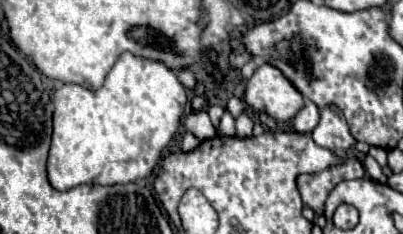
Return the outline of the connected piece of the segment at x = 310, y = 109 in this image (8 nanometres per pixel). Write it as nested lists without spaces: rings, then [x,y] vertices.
[[[306,101],[306,105],[292,119],[292,125],[298,133],[312,133],[312,129],[318,125],[318,121],[320,121],[318,105],[312,101]]]

